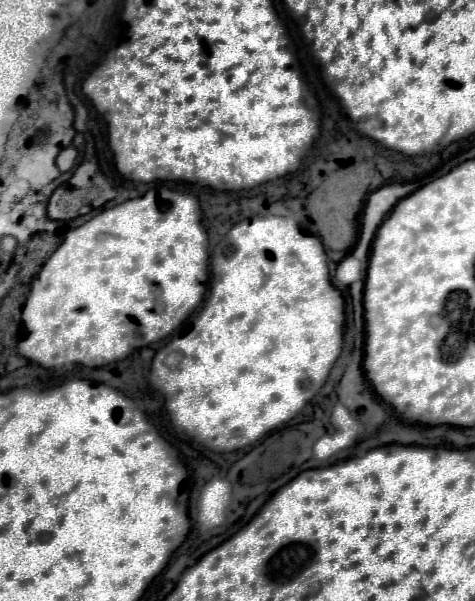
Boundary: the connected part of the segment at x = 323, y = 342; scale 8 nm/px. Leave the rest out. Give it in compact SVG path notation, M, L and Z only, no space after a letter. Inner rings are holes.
M254 216L248 220L242 220L236 224L212 250L212 282L210 292L200 308L200 312L194 316L190 330L182 336L174 336L164 348L160 348L154 356L152 370L150 370L150 384L160 390L166 398L166 408L172 418L172 424L178 432L184 432L192 438L196 438L200 444L218 450L218 452L232 452L246 448L258 440L262 440L270 430L278 428L280 424L292 420L306 404L308 400L324 386L334 362L338 360L344 344L344 318L346 318L346 302L342 298L342 292L332 286L330 272L328 272L328 256L318 236L306 234L298 228L298 224L292 218L286 216Z

